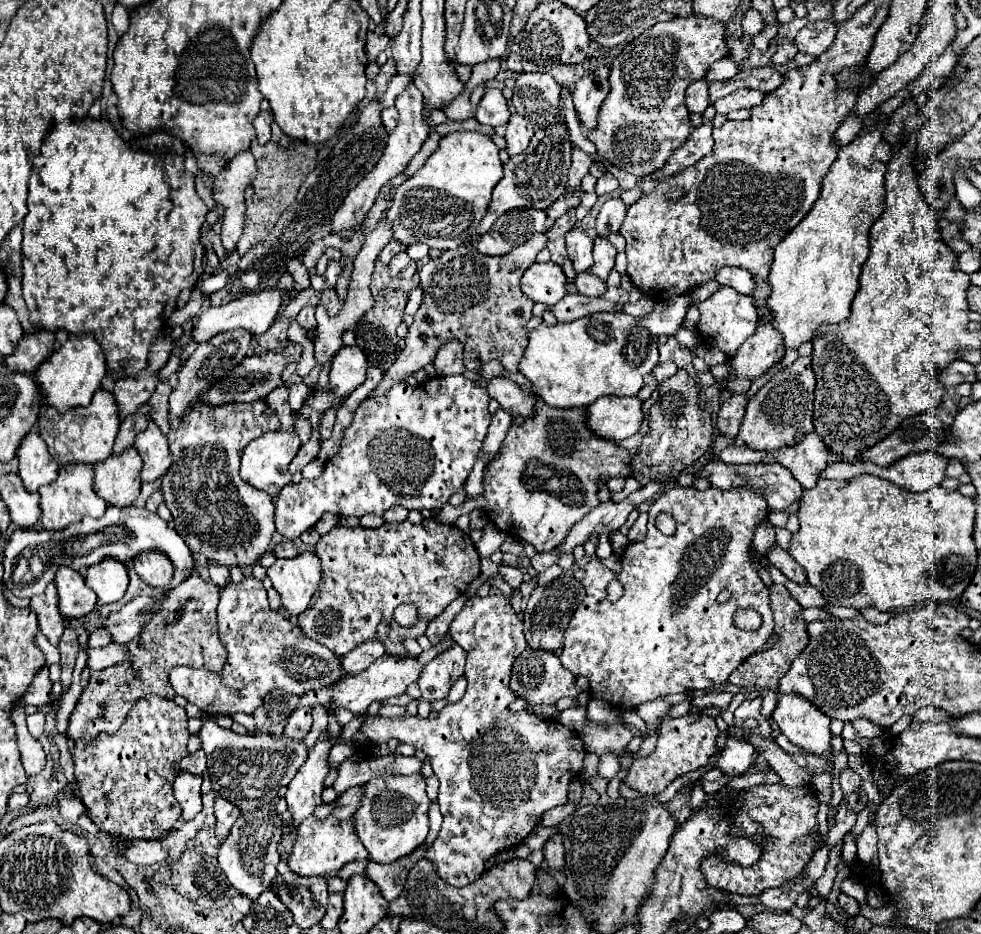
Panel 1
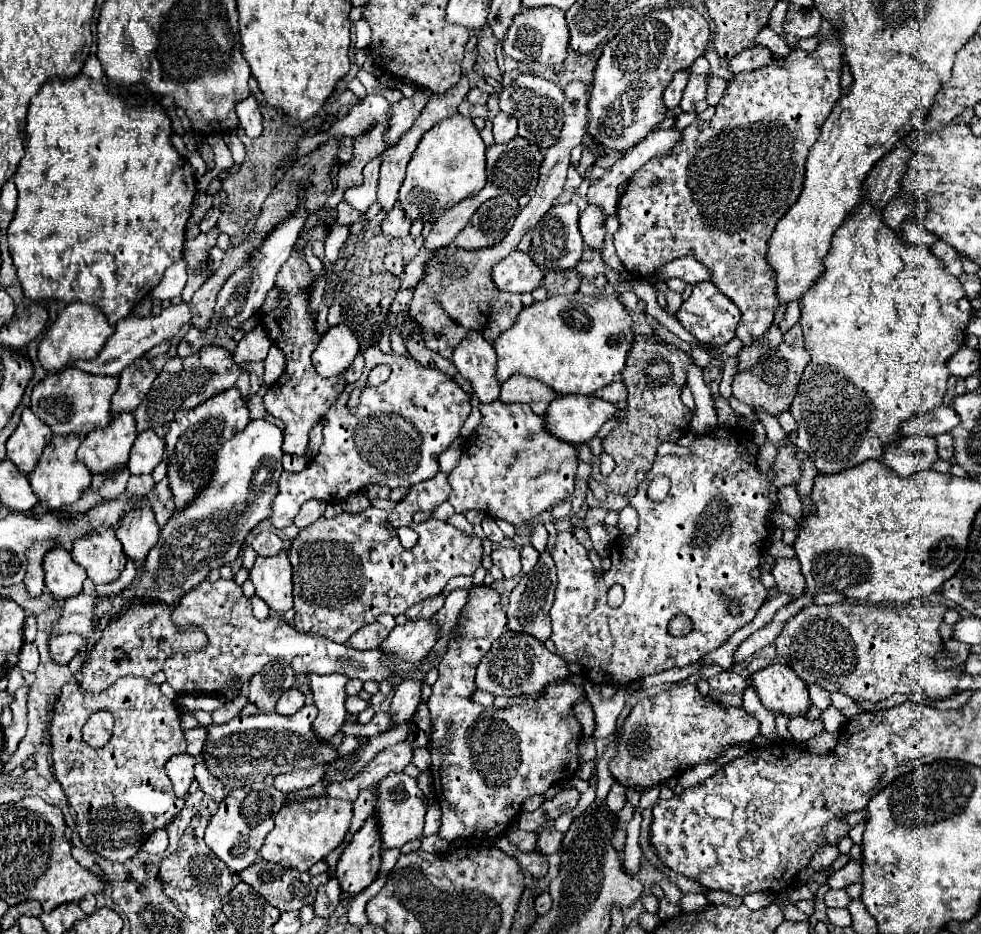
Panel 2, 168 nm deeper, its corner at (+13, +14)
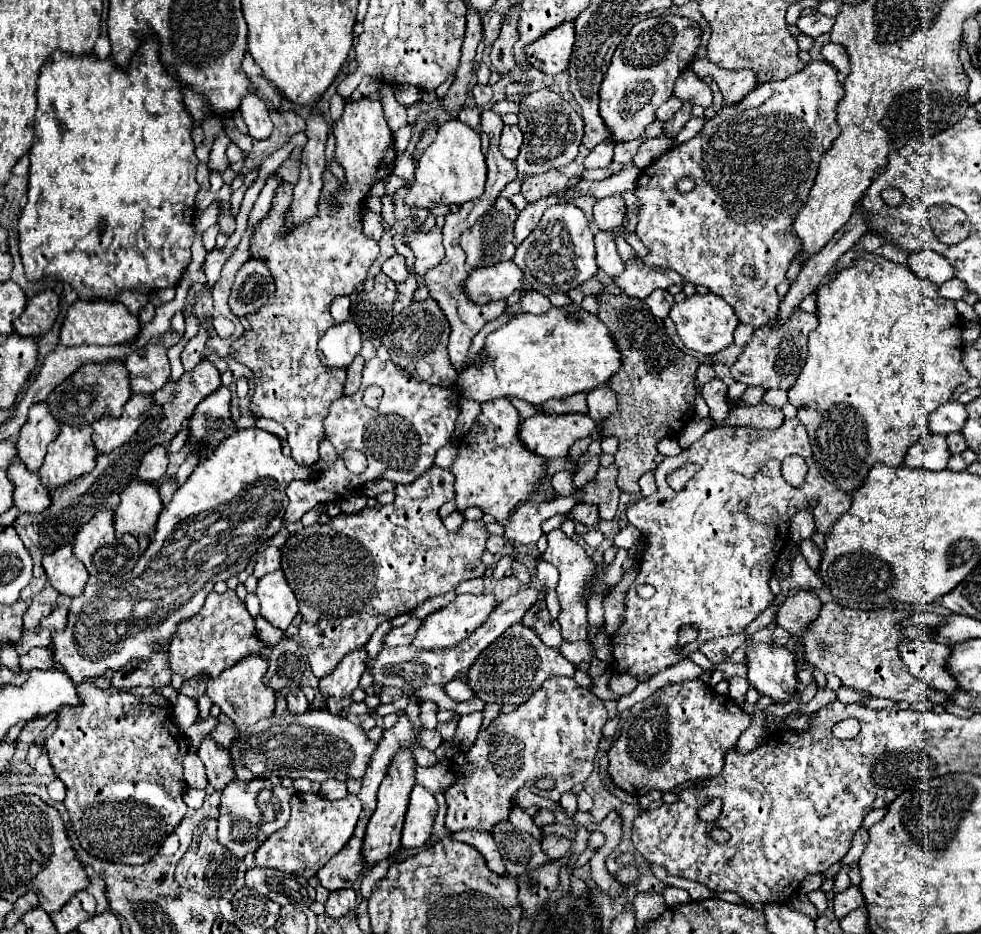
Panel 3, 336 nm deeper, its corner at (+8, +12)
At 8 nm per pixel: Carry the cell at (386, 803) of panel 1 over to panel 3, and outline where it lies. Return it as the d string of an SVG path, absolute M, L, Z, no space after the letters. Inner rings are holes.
M416 784L410 794L410 804L402 830L404 848L420 848L430 838L436 812L438 812L436 798L424 786Z

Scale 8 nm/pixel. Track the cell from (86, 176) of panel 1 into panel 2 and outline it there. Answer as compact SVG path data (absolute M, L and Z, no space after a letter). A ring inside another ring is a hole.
M77 74L71 80L53 80L47 82L39 92L31 98L29 112L27 112L27 126L25 126L25 156L19 162L19 168L13 176L15 186L19 190L15 218L9 224L9 252L13 264L17 268L17 278L23 286L23 294L29 300L61 300L65 304L71 302L85 302L91 306L101 308L107 316L111 328L115 328L117 320L127 318L131 310L141 300L141 290L151 282L151 288L161 282L163 272L175 262L173 256L183 256L185 244L185 224L191 216L191 206L197 194L195 188L195 174L191 164L177 154L171 144L171 120L165 114L159 103L145 102L138 106L129 106L123 96L111 94L103 82L93 82L91 78Z

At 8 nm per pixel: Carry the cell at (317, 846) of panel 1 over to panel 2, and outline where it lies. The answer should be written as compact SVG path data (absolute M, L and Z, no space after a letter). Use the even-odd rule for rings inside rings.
M329 796L285 804L275 818L275 828L267 834L265 844L261 846L261 856L267 862L305 872L343 842L343 836L351 826L351 816L353 806L349 802L335 800Z

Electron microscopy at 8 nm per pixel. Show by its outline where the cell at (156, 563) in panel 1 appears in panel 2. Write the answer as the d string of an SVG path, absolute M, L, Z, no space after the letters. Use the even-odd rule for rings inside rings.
M143 498L143 506L139 506L139 510L131 510L131 514L123 518L123 526L117 530L117 538L123 544L123 552L129 560L145 560L149 550L159 540L159 526L155 522L149 500Z

